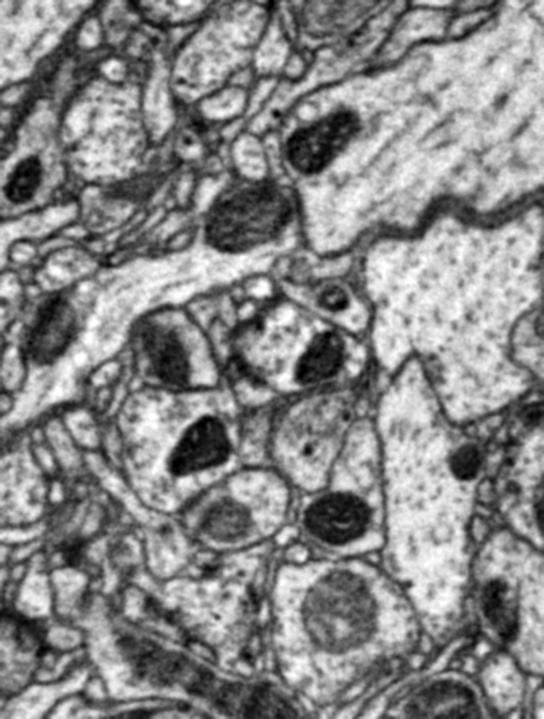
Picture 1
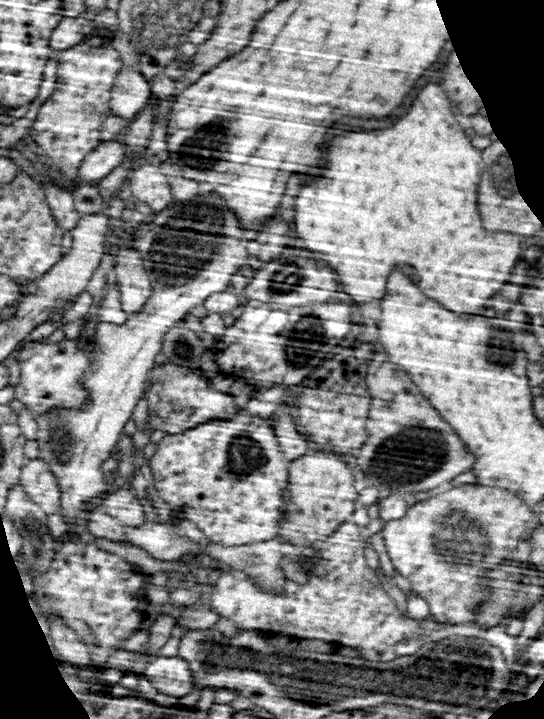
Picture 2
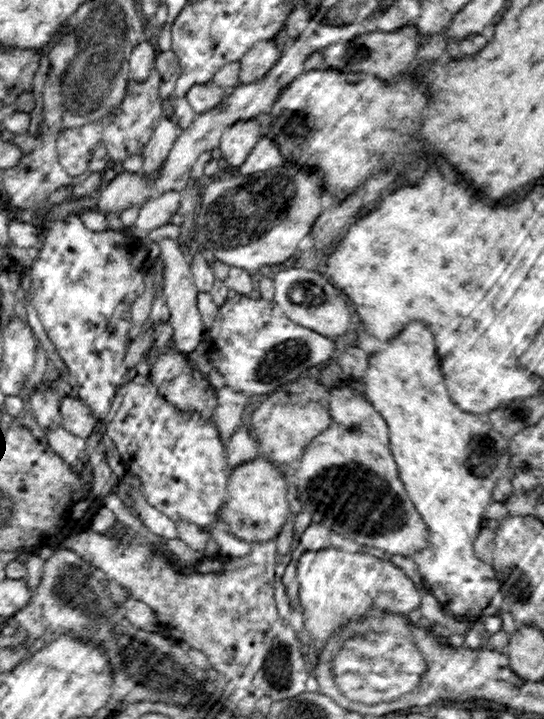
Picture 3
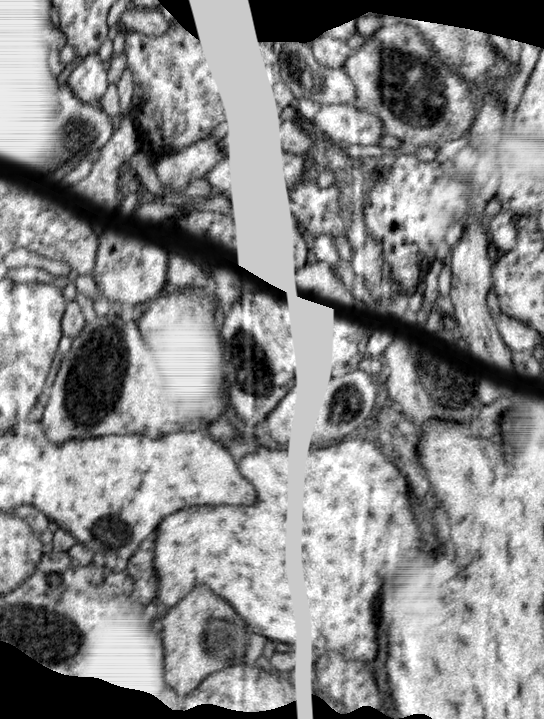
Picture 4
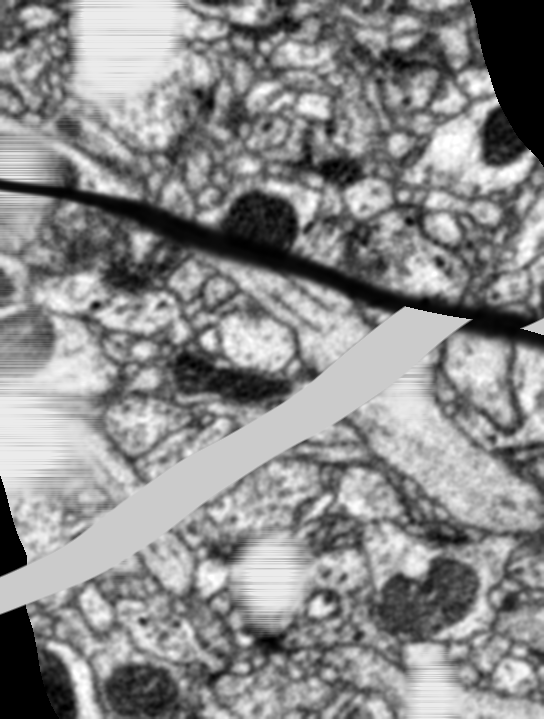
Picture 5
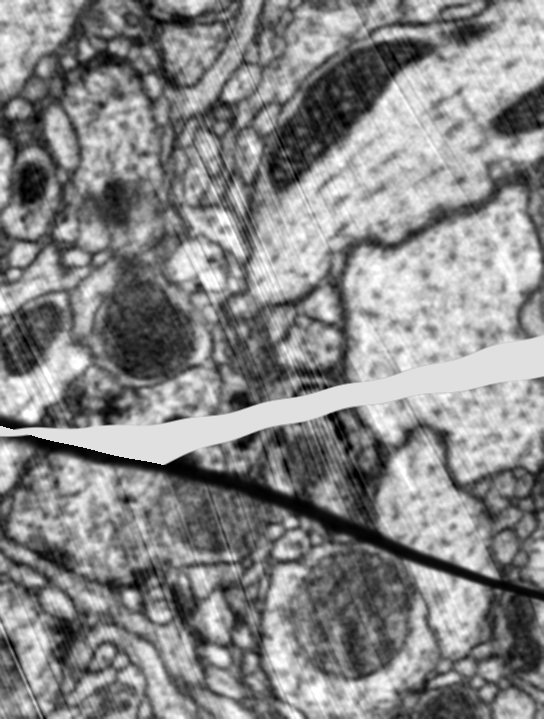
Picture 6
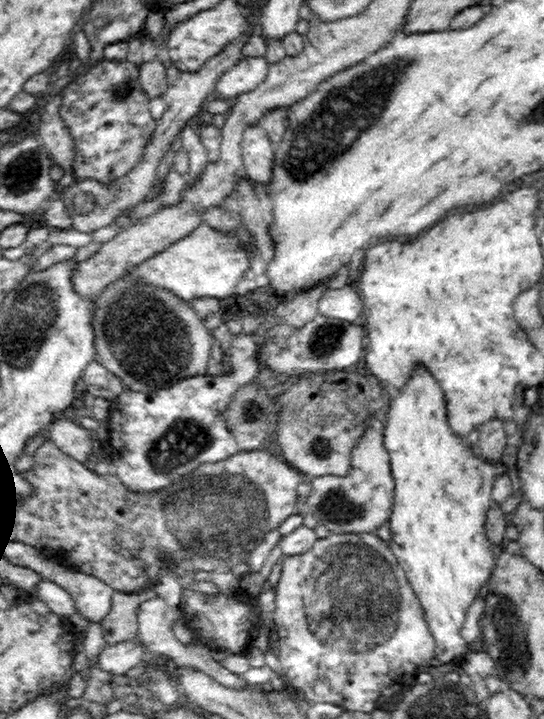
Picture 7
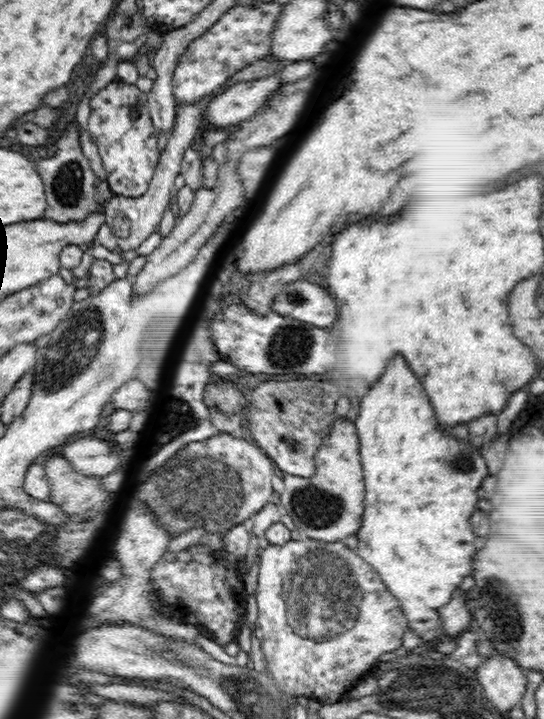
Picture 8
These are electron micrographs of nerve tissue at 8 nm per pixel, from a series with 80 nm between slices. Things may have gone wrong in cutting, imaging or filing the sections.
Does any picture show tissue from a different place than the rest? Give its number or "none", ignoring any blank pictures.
5

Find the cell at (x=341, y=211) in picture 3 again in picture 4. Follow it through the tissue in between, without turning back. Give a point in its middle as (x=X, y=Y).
(x=396, y=433)

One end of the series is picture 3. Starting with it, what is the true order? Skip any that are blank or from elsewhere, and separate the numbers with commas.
3, 4, 2, 1, 8, 7, 6

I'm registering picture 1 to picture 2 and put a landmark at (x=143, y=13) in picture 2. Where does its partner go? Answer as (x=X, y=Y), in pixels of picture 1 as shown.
(x=316, y=1)

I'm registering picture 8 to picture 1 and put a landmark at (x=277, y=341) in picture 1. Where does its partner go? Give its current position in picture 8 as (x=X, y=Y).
(x=235, y=333)

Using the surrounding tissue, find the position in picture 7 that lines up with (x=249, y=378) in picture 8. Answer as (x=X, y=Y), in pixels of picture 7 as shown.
(x=282, y=386)

